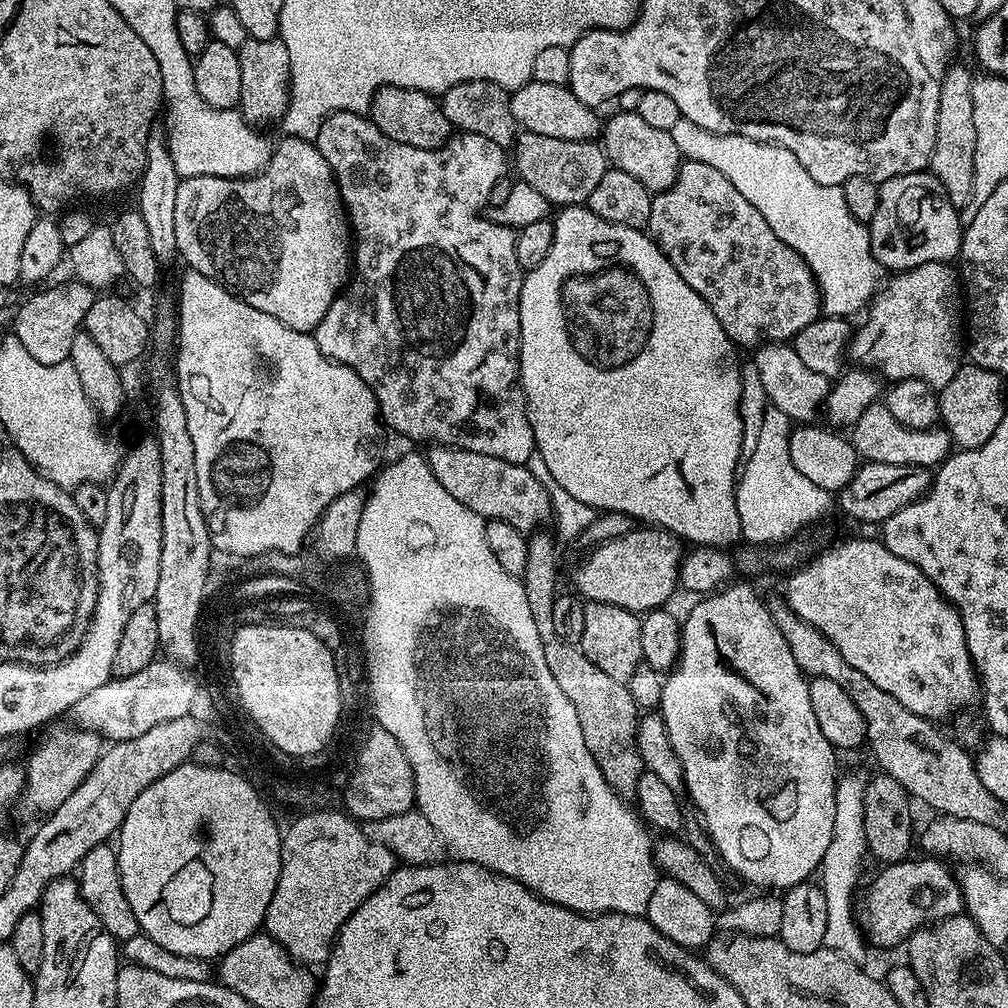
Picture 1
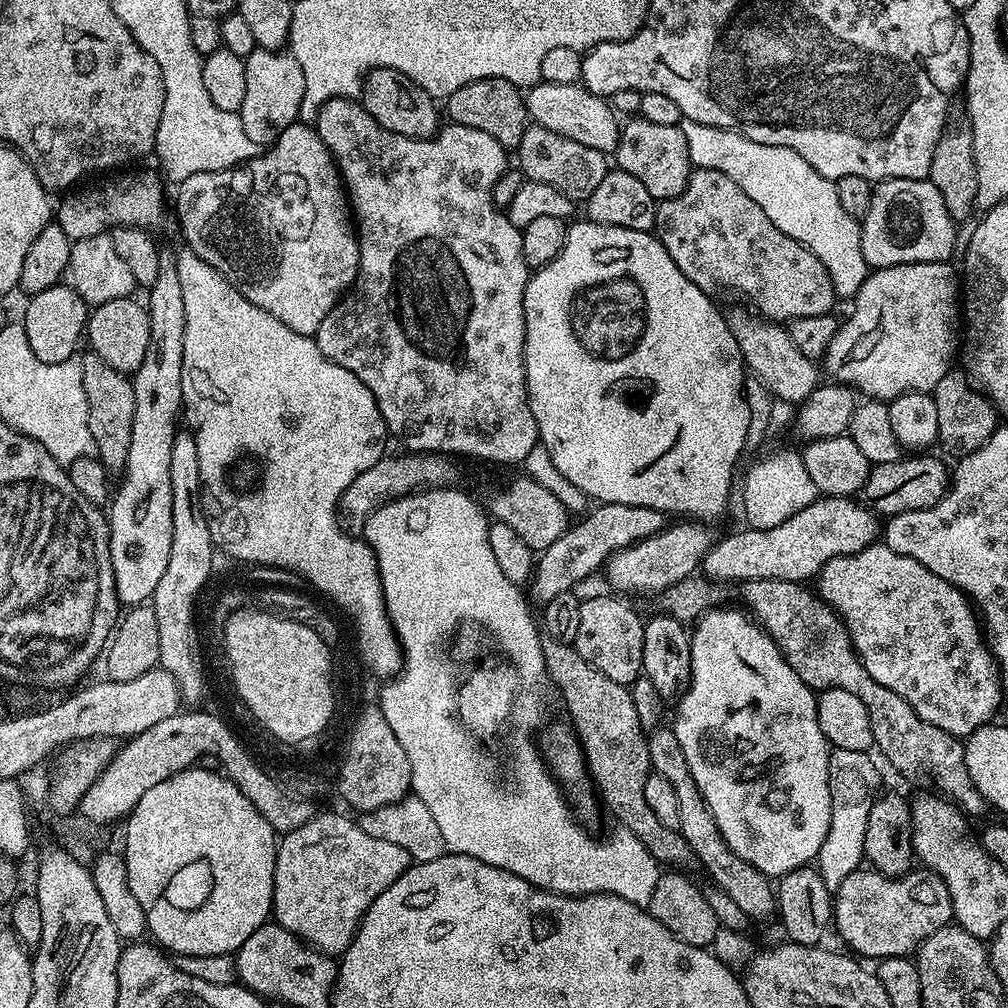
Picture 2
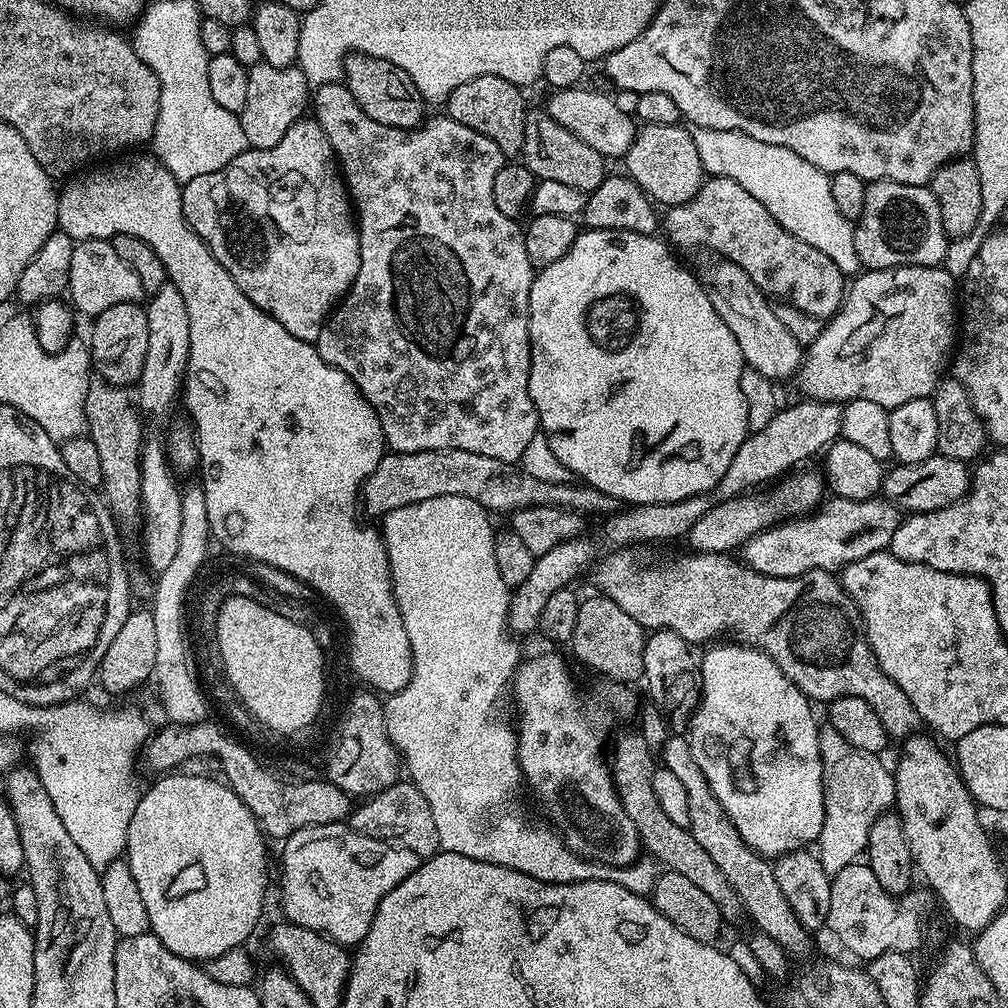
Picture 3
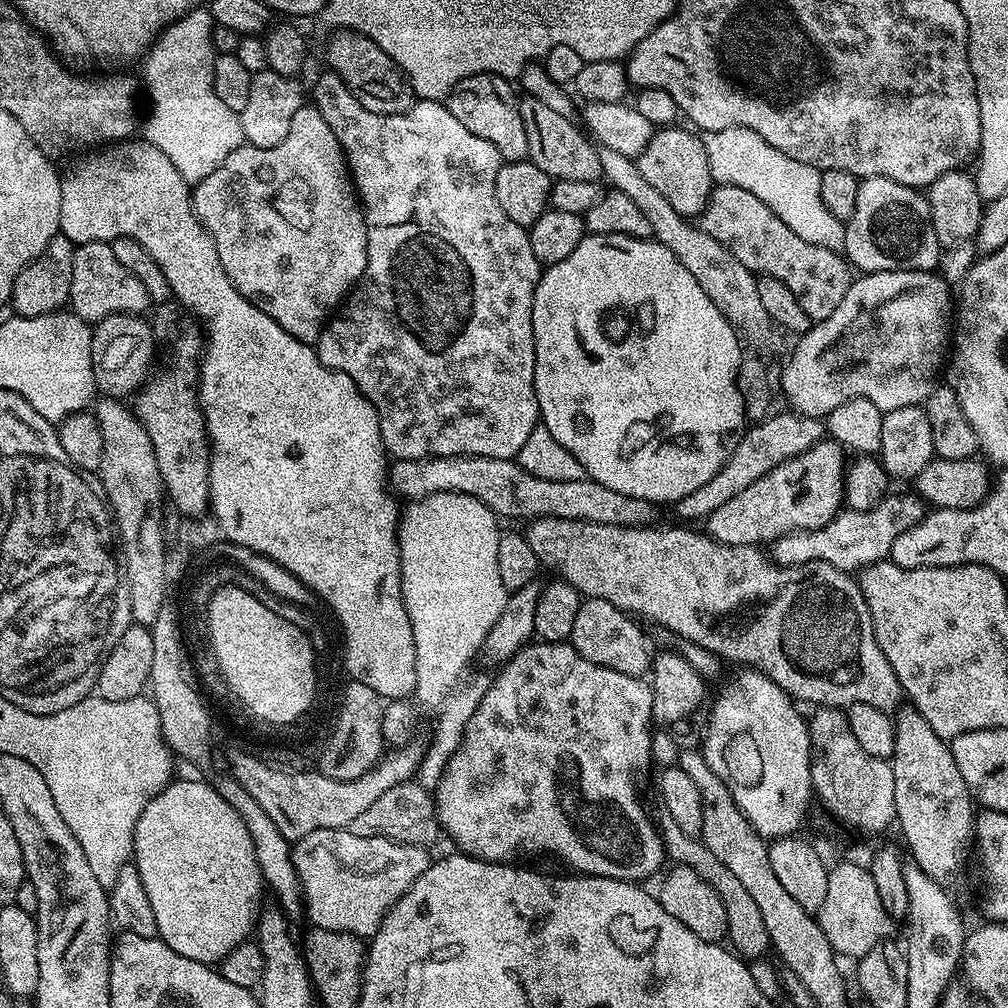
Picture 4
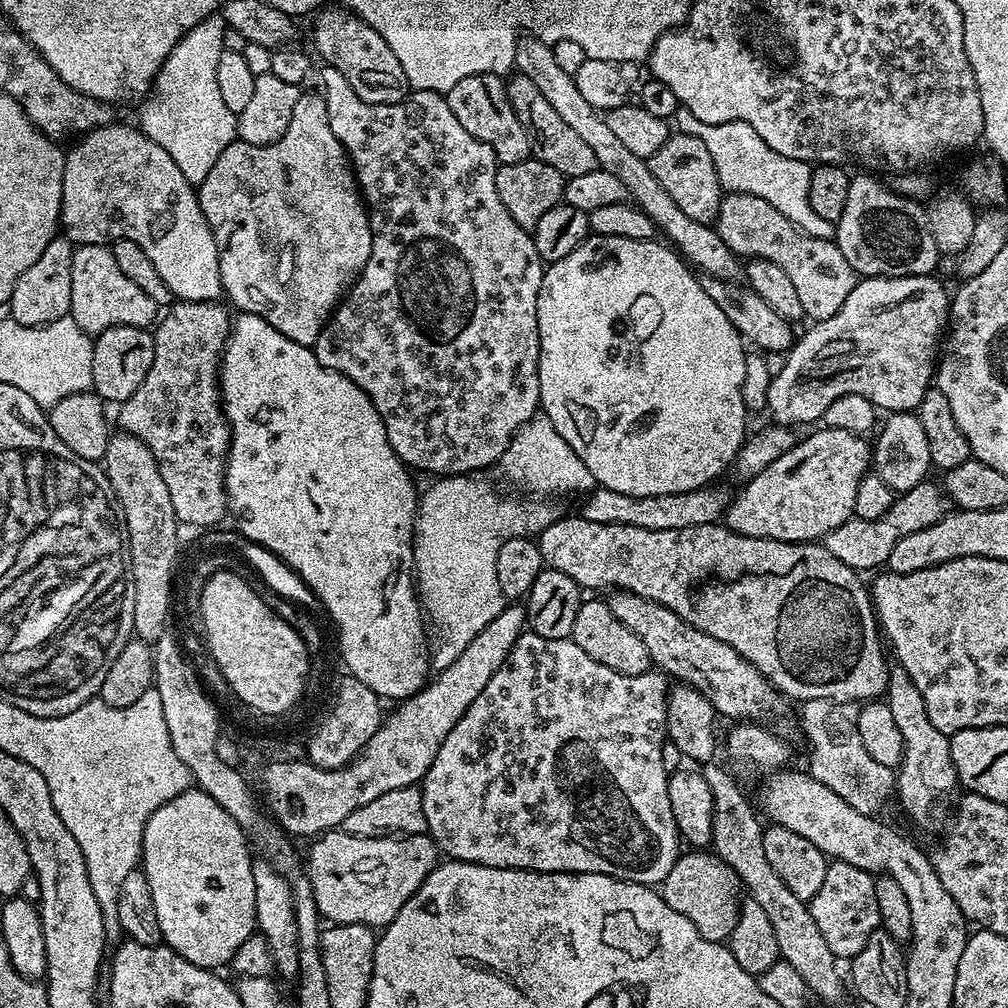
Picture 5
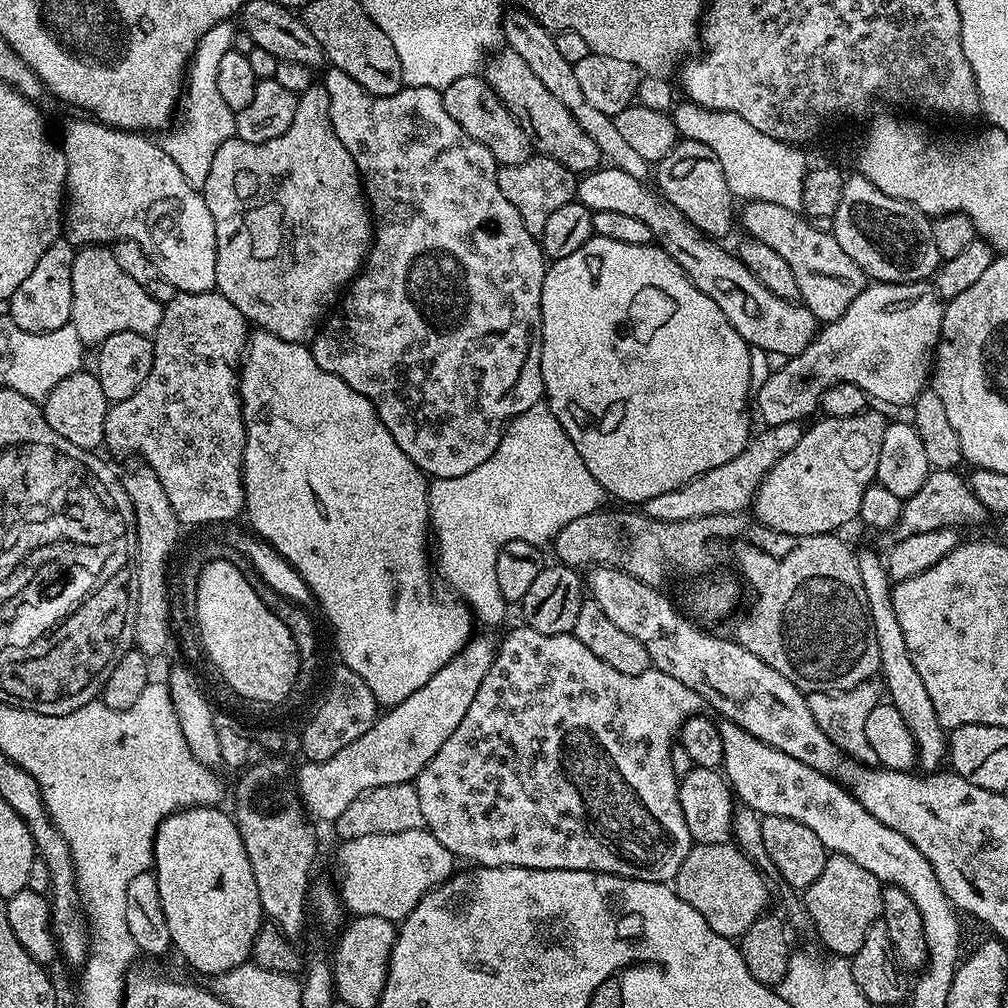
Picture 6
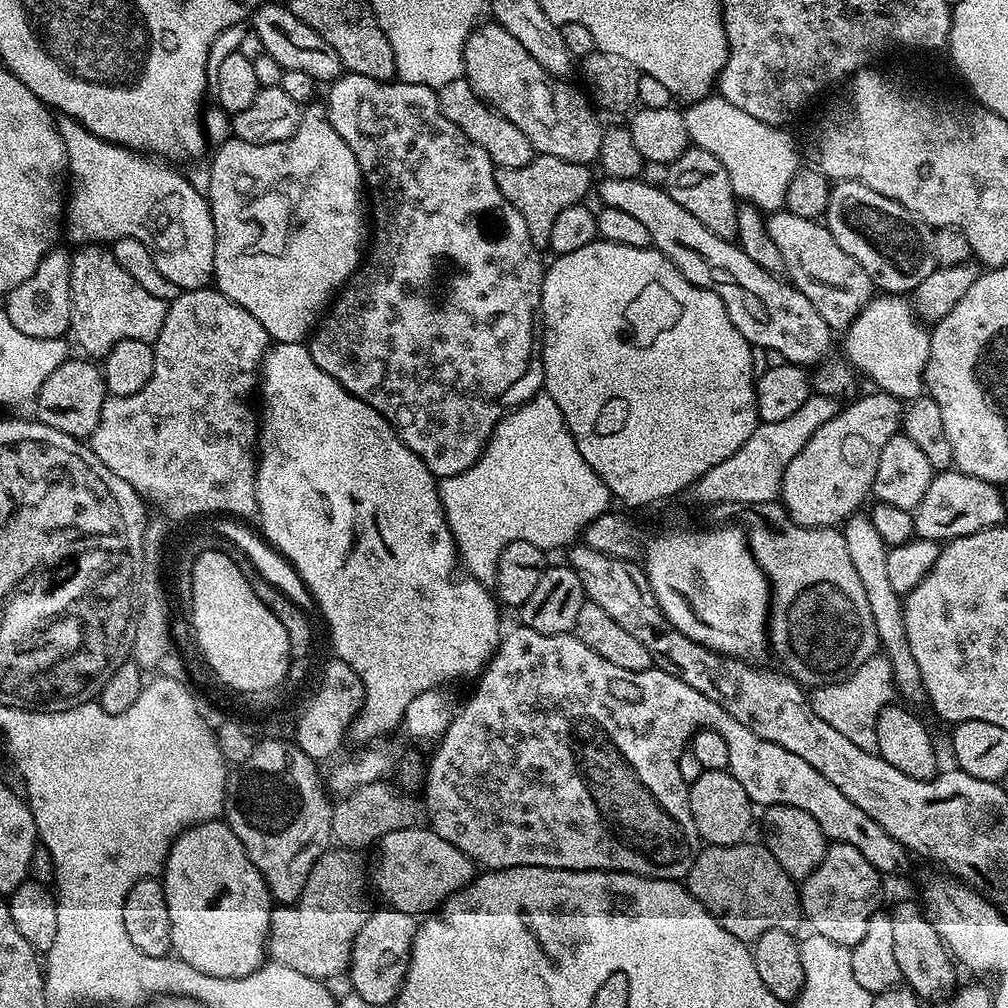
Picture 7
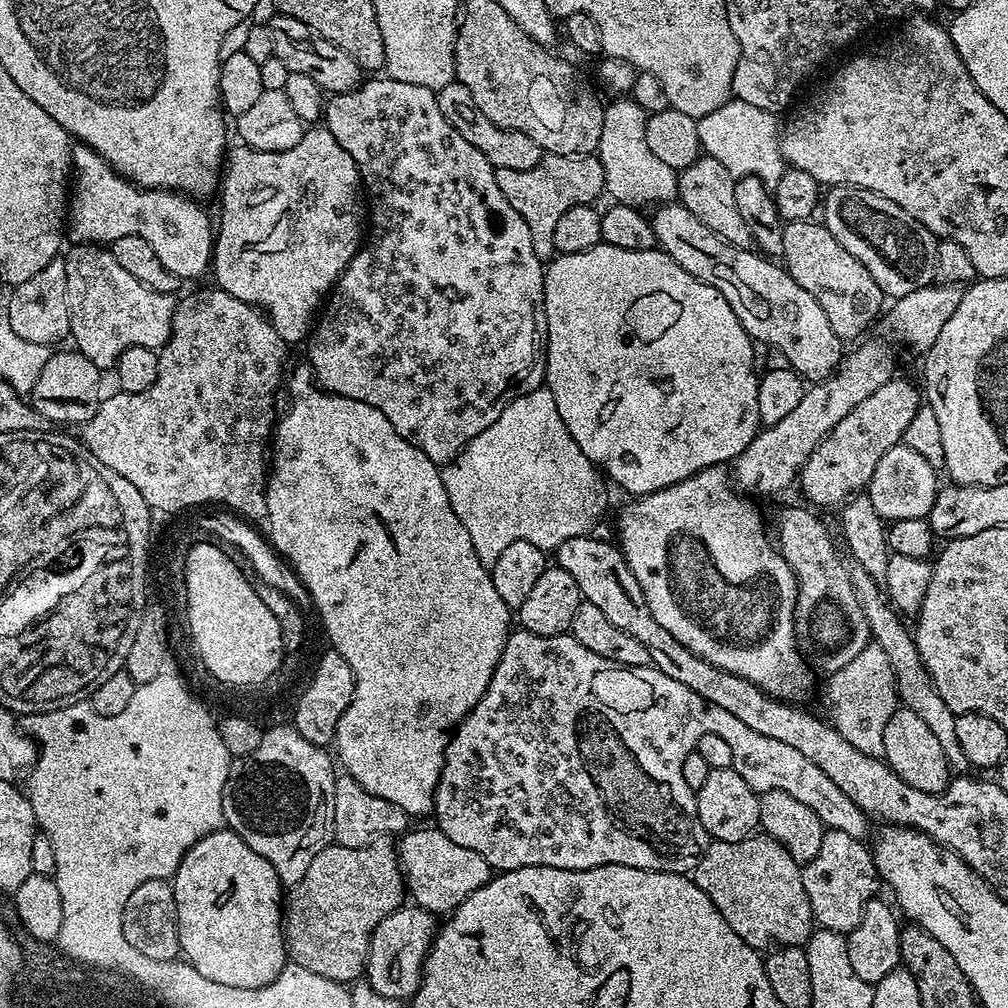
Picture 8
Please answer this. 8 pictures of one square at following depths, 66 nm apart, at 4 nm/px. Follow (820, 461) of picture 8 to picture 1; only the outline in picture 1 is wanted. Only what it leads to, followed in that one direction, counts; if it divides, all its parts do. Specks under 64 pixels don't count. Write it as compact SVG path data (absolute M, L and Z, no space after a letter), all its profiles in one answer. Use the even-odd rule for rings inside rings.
M636 526L625 536L616 536L613 540L606 540L595 545L592 552L576 568L572 580L576 583L575 591L588 602L606 602L610 606L622 606L626 610L643 614L651 612L653 608L663 608L669 602L672 591L677 591L680 583L680 563L684 561L685 545L680 537L664 528L655 526Z

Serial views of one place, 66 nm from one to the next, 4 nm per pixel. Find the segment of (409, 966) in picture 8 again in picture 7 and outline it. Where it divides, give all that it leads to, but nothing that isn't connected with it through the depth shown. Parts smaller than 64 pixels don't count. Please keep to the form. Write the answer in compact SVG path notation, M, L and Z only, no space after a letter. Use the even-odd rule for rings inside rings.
M380 906L377 912L375 909L368 915L366 922L362 922L362 930L358 930L358 938L354 938L352 960L346 973L346 980L352 983L351 991L355 995L378 1006L391 1005L395 1001L408 973L408 955L412 952L417 927L416 916L387 906Z

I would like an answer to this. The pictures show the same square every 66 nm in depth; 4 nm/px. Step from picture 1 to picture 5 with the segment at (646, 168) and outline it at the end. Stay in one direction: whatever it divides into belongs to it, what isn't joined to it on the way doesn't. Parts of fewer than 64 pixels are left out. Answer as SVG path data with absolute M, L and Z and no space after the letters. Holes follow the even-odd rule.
M677 131L669 135L662 150L647 157L647 162L654 178L662 182L662 190L674 198L677 206L686 213L686 218L694 218L694 222L703 224L715 221L720 209L722 189L718 170L714 170L714 158L710 158L710 150L706 150L706 142L702 142L702 138Z

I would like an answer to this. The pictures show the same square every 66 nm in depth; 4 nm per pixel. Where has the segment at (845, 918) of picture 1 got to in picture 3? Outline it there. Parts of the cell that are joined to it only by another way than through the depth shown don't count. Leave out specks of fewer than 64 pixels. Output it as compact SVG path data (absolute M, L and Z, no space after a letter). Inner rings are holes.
M831 726L821 727L820 757L824 775L824 821L818 855L822 870L834 877L838 870L857 863L865 855L870 826L895 805L896 778L877 753L850 746L850 742Z

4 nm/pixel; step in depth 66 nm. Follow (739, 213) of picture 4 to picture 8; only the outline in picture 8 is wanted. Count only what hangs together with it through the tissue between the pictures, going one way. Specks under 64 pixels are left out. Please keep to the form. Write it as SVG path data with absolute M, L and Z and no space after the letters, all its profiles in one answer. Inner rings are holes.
M789 220L783 225L783 230L782 264L794 282L798 282L798 286L802 286L802 290L808 291L814 297L814 302L822 306L826 319L840 341L849 342L855 336L863 337L863 332L872 323L872 327L877 323L886 304L884 291L878 282L874 282L874 278L870 278L870 270L866 270L866 266L862 266L862 262L858 262L858 258L854 258L854 254L841 245L823 223Z

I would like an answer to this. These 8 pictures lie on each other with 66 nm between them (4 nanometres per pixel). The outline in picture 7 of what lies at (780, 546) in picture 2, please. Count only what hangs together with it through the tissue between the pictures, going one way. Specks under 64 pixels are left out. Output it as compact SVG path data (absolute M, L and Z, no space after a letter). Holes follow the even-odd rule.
M959 470L935 473L922 502L914 509L915 535L922 540L947 542L1005 523L1004 496L1000 492L1003 491L997 485Z

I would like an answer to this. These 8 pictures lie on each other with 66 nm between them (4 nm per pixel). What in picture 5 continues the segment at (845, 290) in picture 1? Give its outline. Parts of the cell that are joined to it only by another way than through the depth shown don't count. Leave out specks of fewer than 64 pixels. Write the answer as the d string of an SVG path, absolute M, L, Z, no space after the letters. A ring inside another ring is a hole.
M679 107L676 109L674 124L679 131L706 142L706 150L710 150L710 158L714 158L714 170L718 170L720 187L725 193L749 192L758 198L766 198L766 202L770 202L774 210L782 210L782 214L786 214L786 218L790 218L790 222L794 222L794 226L801 232L823 240L835 237L835 223L814 214L814 209L810 206L812 164L786 158L778 154L778 150L770 150L770 146L766 146L766 142L758 138L758 130L741 120L707 124L694 118L690 110Z

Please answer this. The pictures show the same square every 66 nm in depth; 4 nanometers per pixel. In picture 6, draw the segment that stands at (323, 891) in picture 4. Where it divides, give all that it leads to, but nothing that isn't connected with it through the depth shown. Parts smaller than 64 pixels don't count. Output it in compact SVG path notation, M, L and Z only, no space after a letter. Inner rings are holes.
M425 827L402 830L402 834L366 834L366 838L346 840L339 846L336 868L344 872L344 885L338 888L338 895L353 917L405 920L428 891L444 883L454 872L452 852Z

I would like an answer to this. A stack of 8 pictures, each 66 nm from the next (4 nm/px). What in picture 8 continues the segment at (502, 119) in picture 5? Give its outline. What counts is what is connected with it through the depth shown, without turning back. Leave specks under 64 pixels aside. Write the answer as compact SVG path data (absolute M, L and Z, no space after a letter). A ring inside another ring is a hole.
M453 82L442 86L436 92L436 101L438 110L442 110L442 118L446 118L446 122L450 122L450 126L454 126L454 130L458 130L458 134L462 134L462 138L466 138L466 142L470 142L470 146L482 150L482 154L486 154L486 158L493 168L530 170L534 166L538 166L538 162L542 158L542 150L538 146L538 142L534 142L534 138L526 138L526 134L522 134L518 130L510 130L490 122L490 118L486 118L486 114L482 114L482 110L478 110L470 90L464 84Z

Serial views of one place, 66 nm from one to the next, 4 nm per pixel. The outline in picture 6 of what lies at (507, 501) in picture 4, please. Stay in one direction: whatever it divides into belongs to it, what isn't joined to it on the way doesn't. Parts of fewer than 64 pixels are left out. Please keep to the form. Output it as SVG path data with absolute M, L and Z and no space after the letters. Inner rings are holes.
M776 422L765 432L751 437L747 446L738 454L738 458L730 458L722 466L714 466L714 470L706 470L698 478L688 484L678 486L678 490L666 490L666 494L657 494L655 498L644 501L642 512L654 520L662 522L686 522L690 518L706 518L710 514L730 514L744 512L756 499L756 491L764 481L764 475L794 446L798 446L798 438L802 438L804 428L796 422Z

